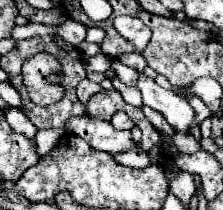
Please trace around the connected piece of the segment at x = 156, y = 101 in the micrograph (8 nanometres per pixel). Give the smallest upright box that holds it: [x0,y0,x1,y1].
[137,74,195,132]

